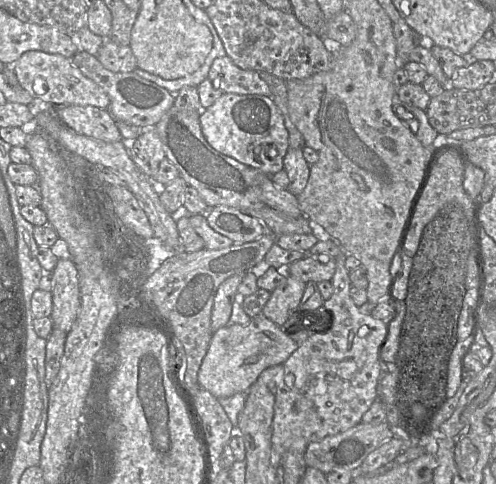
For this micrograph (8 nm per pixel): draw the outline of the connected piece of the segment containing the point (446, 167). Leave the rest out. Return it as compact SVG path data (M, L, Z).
M446 151L438 158L413 213L402 246L393 255L390 264L392 282L389 295L390 300L396 302L396 315L390 322L387 323L387 336L380 349L380 359L383 364L393 364L398 367L399 379L395 405L399 413L400 426L408 432L410 436L415 438L421 438L428 434L430 431L431 420L435 413L443 406L447 399L453 397L457 392L460 384L464 380L462 360L472 345L469 333L472 326L477 299L477 268L473 252L473 238L470 231L474 201L466 193L463 187L464 171L465 168L454 151Z

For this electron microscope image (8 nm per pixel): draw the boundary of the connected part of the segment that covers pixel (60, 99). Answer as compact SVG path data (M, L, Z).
M27 51L12 65L18 82L34 100L55 106L93 106L107 109L108 95L73 63L72 58L42 51Z

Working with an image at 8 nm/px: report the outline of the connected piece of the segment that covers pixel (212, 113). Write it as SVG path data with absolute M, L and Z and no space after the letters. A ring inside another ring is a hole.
M223 93L210 107L200 111L199 120L206 141L219 153L259 169L268 176L284 169L283 159L289 148L289 134L283 116L269 96Z

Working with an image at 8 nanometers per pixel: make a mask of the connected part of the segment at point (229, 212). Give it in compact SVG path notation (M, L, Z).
M224 205L210 209L206 219L214 231L228 237L234 243L255 241L269 231L257 218Z

